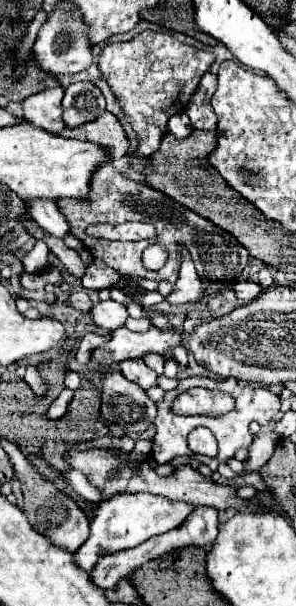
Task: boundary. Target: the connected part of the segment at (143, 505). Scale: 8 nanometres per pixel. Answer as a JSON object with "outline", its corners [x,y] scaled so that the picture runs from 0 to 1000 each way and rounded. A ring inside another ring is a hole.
{"outline":[[[486,814],[392,817],[365,827],[345,827],[345,830],[331,830],[331,837],[318,843],[297,893],[264,909],[250,909],[257,932],[277,942],[304,946],[311,936],[324,936],[324,929],[338,926],[338,919],[378,916],[385,909],[459,903],[520,883],[574,876],[574,873],[601,870],[608,860],[628,850],[642,850],[649,843],[655,843],[655,837],[635,830],[595,830],[595,827],[568,827],[554,820],[534,820],[534,817],[486,817]]]}

